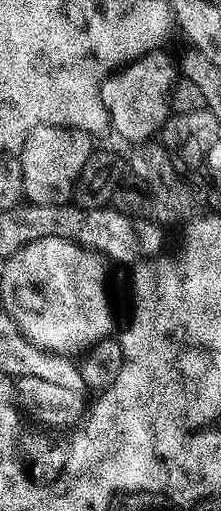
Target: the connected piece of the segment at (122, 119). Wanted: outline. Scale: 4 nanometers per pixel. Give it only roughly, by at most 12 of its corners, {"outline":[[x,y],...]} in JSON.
{"outline":[[145,52],[100,81],[111,131],[148,142],[178,68]]}

